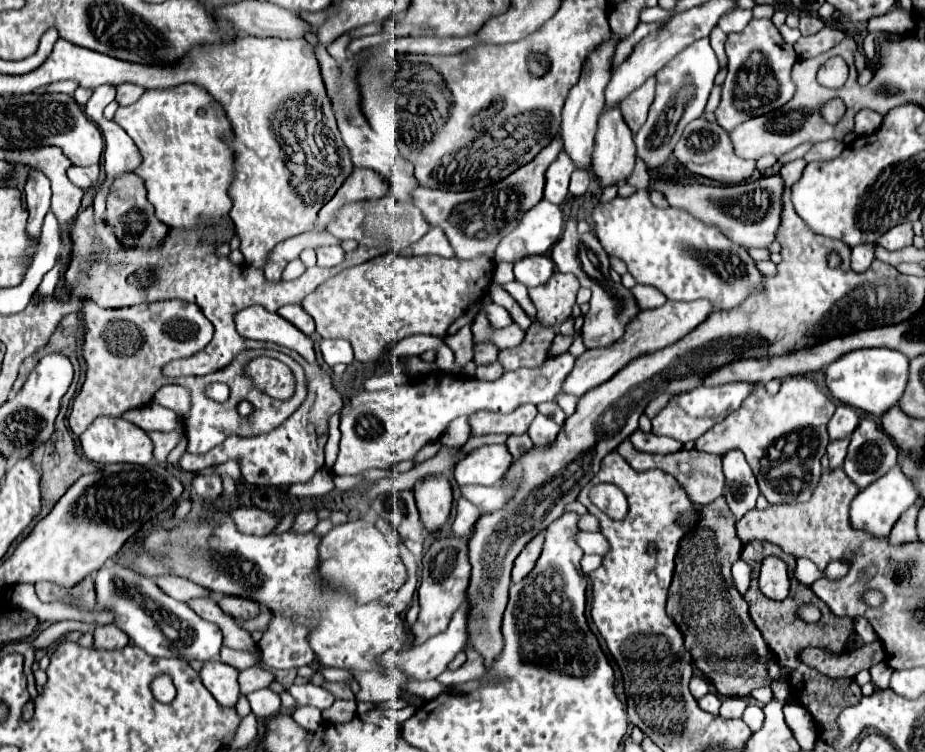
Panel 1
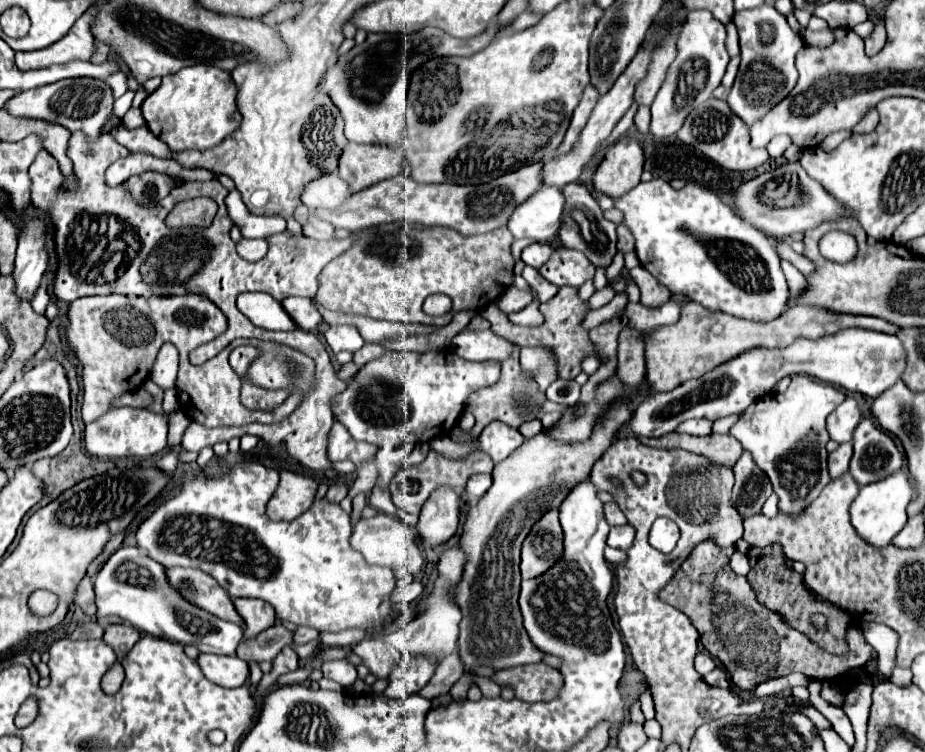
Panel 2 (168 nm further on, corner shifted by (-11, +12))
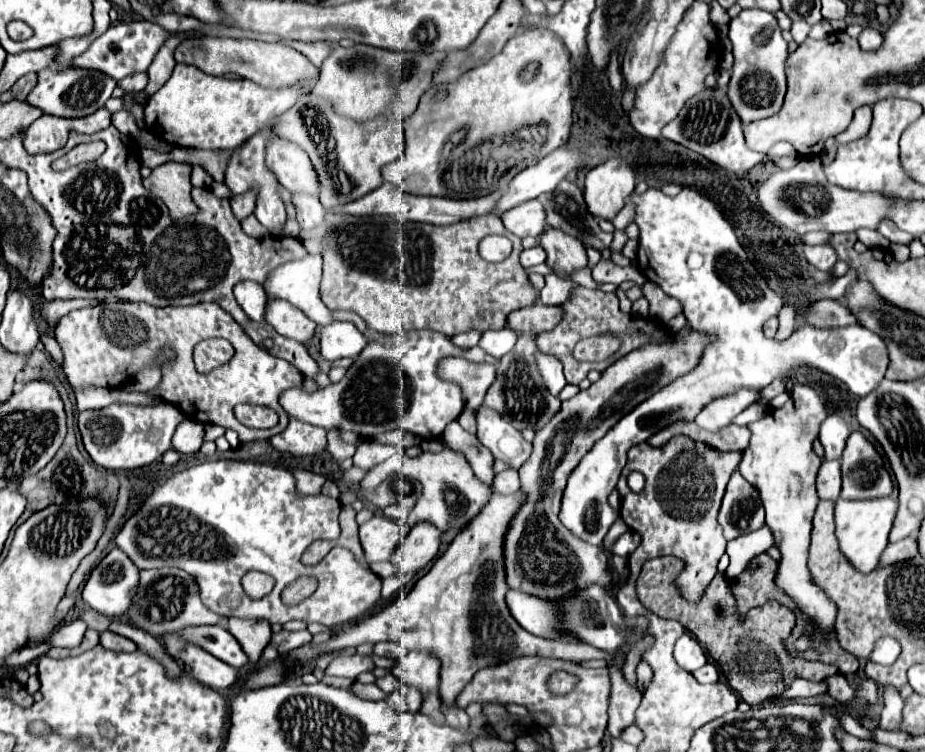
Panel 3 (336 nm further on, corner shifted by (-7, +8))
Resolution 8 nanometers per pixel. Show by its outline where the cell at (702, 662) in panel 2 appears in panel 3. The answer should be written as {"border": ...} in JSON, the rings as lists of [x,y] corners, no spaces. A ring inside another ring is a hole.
{"border":[[[684,633],[684,637],[678,639],[678,643],[674,647],[674,659],[678,661],[680,667],[684,667],[690,673],[708,663],[704,649],[700,647],[700,643],[690,633]]]}

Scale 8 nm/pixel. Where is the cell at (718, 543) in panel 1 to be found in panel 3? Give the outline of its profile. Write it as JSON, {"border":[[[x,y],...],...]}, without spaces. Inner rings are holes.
{"border":[[[656,557],[646,561],[636,581],[636,595],[648,611],[664,619],[676,619],[690,633],[694,633],[696,639],[708,649],[710,657],[722,667],[728,685],[742,697],[742,701],[754,707],[784,691],[796,677],[808,677],[808,681],[824,681],[838,673],[834,665],[792,657],[786,651],[784,641],[790,637],[796,625],[796,617],[790,607],[780,605],[778,601],[768,601],[768,605],[762,609],[750,609],[742,617],[732,595],[730,581],[722,571],[718,571],[710,581],[700,601],[692,603],[682,599],[674,589],[678,589],[676,579],[684,567],[686,565],[678,557]]]}

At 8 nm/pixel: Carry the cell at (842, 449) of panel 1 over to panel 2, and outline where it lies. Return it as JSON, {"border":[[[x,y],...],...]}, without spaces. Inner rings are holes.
{"border":[[[842,443],[836,451],[832,451],[828,455],[828,469],[830,469],[828,473],[832,479],[842,477],[848,471],[850,457],[852,457],[852,445],[850,443]]]}

